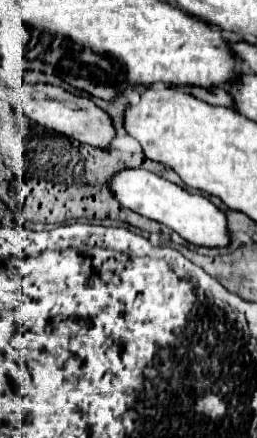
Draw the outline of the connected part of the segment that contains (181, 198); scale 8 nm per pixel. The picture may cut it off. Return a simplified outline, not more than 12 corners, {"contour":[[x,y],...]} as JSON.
{"contour":[[145,169],[109,187],[121,205],[197,247],[229,245],[227,215]]}

